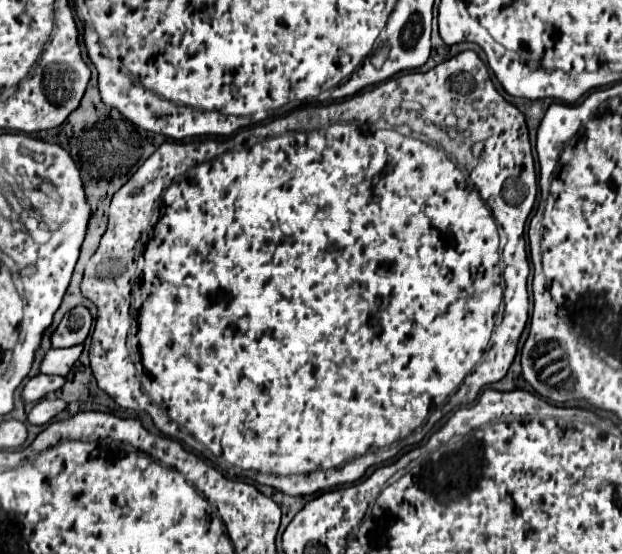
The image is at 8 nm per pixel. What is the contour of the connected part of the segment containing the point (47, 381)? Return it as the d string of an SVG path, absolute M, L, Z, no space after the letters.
M36 375L22 389L20 397L24 403L36 403L48 395L52 395L58 387L62 387L64 377L60 375Z

